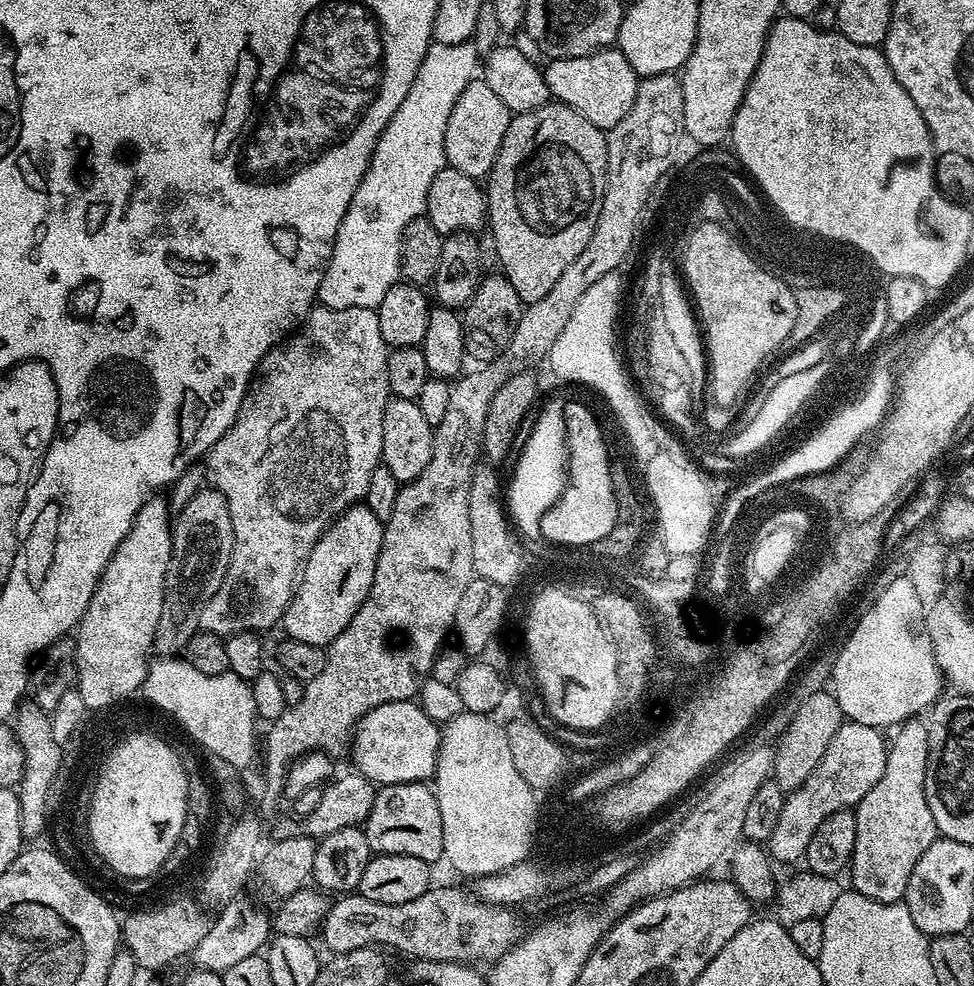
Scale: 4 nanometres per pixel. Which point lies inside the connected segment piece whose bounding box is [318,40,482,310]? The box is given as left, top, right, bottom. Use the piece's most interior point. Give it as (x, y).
(365, 262)

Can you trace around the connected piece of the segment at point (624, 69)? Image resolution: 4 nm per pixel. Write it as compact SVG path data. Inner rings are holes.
M606 47L584 57L549 59L547 64L548 68L543 69L543 74L549 97L570 106L601 130L618 126L618 122L626 118L630 106L634 106L640 80L630 62L626 62L624 55L615 47Z

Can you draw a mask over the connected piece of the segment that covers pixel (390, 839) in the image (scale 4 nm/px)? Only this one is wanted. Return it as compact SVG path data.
M427 783L383 785L377 791L372 813L362 827L373 853L422 858L429 866L435 865L435 860L439 861L444 855L442 813L438 810L436 793Z

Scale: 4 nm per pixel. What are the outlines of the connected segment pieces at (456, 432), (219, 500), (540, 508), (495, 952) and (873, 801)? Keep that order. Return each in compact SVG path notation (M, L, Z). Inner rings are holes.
M622 246L620 252L614 252L616 256L606 260L598 258L574 258L574 262L570 262L570 266L566 266L566 270L562 270L558 282L554 282L554 290L549 290L543 298L538 298L538 302L527 305L525 307L522 318L518 322L518 330L514 330L514 338L510 338L510 342L506 346L506 350L498 358L491 360L489 364L477 367L477 372L469 371L467 374L461 375L459 379L452 384L450 390L450 403L446 410L445 417L442 422L435 425L434 435L432 437L432 453L430 454L430 462L426 466L426 470L422 470L422 474L417 480L412 480L409 484L403 485L398 494L398 502L394 502L394 510L390 514L388 520L383 521L384 537L382 538L382 546L378 554L378 566L374 572L374 582L368 591L368 597L364 600L364 604L354 614L354 618L350 618L350 622L346 626L346 630L342 630L342 634L338 634L338 638L334 638L332 644L327 645L327 656L325 665L322 668L322 674L318 674L313 680L304 684L304 697L298 705L294 705L286 709L277 720L271 721L268 737L262 740L262 756L264 752L264 768L262 767L262 775L265 782L265 790L269 797L280 796L284 791L284 780L287 778L287 772L292 765L293 760L308 752L324 752L332 758L338 757L340 751L347 749L352 742L352 735L355 732L360 720L367 715L371 708L377 708L379 704L385 704L391 700L410 700L419 693L422 678L427 677L431 670L433 661L435 660L441 649L445 647L448 632L453 631L456 615L458 614L458 602L462 602L462 594L466 594L466 586L470 586L470 582L474 578L474 546L470 542L470 482L472 475L476 469L476 465L481 463L482 449L484 447L484 427L486 426L486 410L490 410L490 402L494 398L494 394L498 394L498 390L512 376L516 376L522 372L524 367L537 365L542 354L552 351L554 342L558 342L558 334L562 334L562 330L566 330L566 322L570 322L570 314L574 314L574 306L578 306L578 298L582 298L582 294L586 294L586 290L590 290L590 286L594 286L594 282L598 282L598 278L602 278L606 274L616 272L629 259L630 253L634 246Z
M205 486L182 506L182 510L175 513L172 525L172 553L170 554L170 566L166 570L166 582L164 583L164 597L162 598L162 618L158 618L158 630L156 631L155 651L160 654L180 654L191 644L196 633L200 631L196 625L196 616L199 616L200 606L213 590L222 586L222 578L226 578L226 570L230 566L230 554L234 546L234 530L230 522L230 506L228 499L218 489Z
M545 399L544 409L536 412L533 433L526 441L517 468L510 473L512 485L506 488L506 508L515 531L524 540L539 534L542 514L554 506L568 482L568 446L564 443L560 407L561 403Z
M429 888L422 898L414 898L414 902L402 902L401 904L387 904L386 902L370 902L370 898L359 894L344 894L340 900L329 907L322 923L324 932L324 944L329 948L329 953L348 952L358 950L359 947L385 946L389 944L408 956L414 956L419 960L441 960L450 962L455 960L458 963L479 965L479 960L495 962L501 960L505 954L520 939L520 924L516 921L517 914L511 907L498 904L486 904L479 896L471 891L463 892L460 888Z
M911 718L900 724L890 736L888 753L886 754L886 770L882 770L882 778L866 790L866 798L856 805L856 821L858 822L858 838L854 838L854 854L850 865L852 872L851 887L858 894L866 894L866 898L874 898L874 902L898 904L906 894L910 874L914 874L914 866L918 866L918 858L930 850L932 843L938 839L934 814L930 814L930 802L926 802L926 758L928 757L928 725L923 719Z

